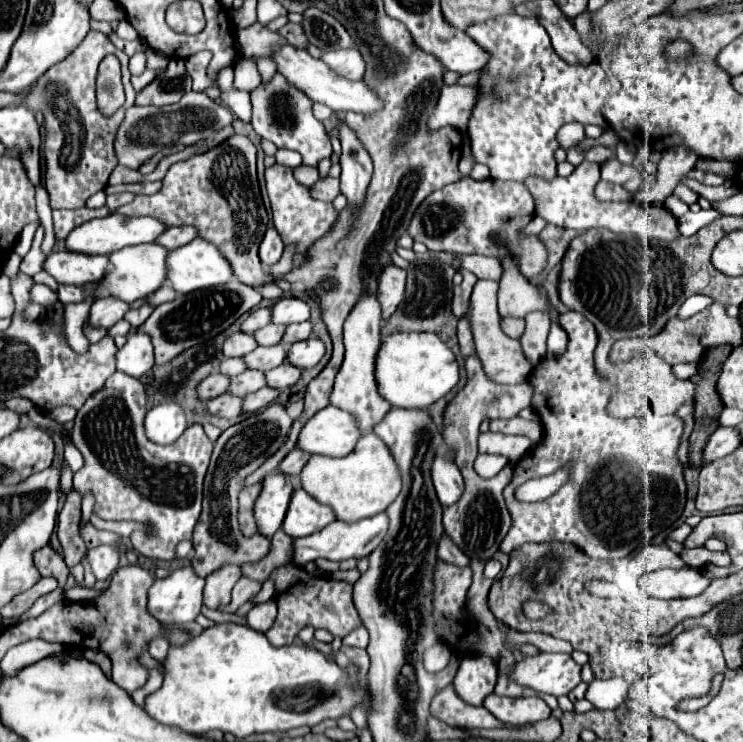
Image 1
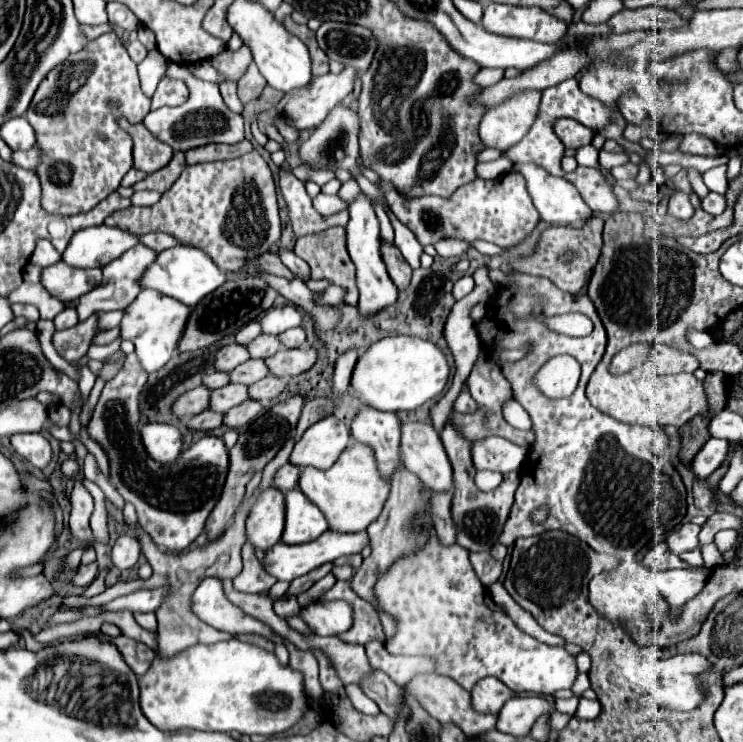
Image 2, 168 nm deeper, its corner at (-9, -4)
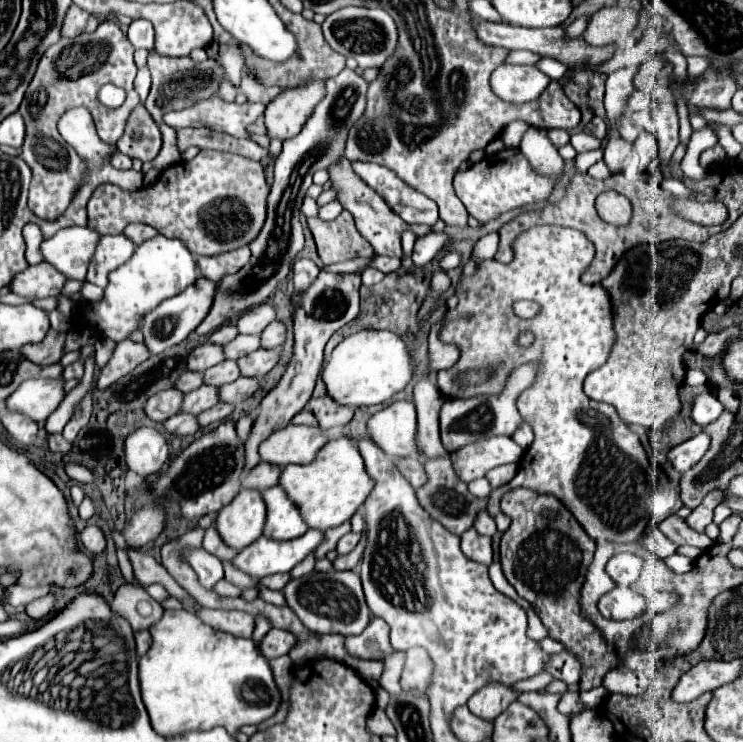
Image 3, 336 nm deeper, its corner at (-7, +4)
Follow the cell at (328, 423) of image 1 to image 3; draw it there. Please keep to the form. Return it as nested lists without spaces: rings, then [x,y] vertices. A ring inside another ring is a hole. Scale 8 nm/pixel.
[[[288,424],[282,430],[276,430],[270,438],[266,438],[260,448],[260,460],[276,466],[288,464],[308,464],[314,460],[314,454],[328,438],[320,428],[312,426],[294,426]]]

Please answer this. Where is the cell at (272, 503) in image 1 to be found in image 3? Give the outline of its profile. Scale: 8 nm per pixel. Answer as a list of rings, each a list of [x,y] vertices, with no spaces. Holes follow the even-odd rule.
[[[240,490],[238,496],[216,514],[214,526],[226,546],[242,550],[262,536],[264,520],[266,506],[262,494],[254,490]]]

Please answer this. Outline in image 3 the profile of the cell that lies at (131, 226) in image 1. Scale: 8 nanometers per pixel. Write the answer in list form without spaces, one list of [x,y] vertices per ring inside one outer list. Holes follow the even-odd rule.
[[[66,228],[40,244],[44,262],[52,264],[66,280],[84,280],[90,256],[98,244],[98,232],[84,228]]]

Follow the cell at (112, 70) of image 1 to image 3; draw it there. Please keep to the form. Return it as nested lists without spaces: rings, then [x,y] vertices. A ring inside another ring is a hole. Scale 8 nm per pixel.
[[[138,104],[128,118],[122,140],[118,140],[118,150],[130,158],[140,158],[142,162],[152,162],[162,146],[162,136],[154,120],[148,116],[144,104]]]

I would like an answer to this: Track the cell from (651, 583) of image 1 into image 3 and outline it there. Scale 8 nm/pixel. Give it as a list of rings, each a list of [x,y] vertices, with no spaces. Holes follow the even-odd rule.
[[[680,554],[668,556],[668,558],[666,558],[666,564],[668,564],[670,570],[676,572],[676,574],[684,574],[684,572],[688,572],[688,570],[692,568],[692,560],[686,558],[686,556],[680,556]]]

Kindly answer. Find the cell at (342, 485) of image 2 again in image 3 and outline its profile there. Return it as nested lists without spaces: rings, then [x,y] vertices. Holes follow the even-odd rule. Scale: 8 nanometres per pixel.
[[[342,436],[328,440],[328,444],[318,450],[310,464],[284,466],[278,478],[278,486],[282,486],[286,496],[296,504],[308,528],[328,530],[350,520],[360,504],[364,504],[366,494],[370,494],[374,484],[364,470],[364,460],[358,452],[358,446],[350,438]]]

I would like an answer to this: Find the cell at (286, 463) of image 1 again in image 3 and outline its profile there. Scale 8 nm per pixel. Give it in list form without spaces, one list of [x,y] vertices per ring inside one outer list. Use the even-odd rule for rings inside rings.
[[[266,462],[256,464],[244,478],[242,478],[242,488],[250,488],[250,490],[266,490],[270,486],[278,484],[278,476],[280,476],[280,466],[272,466]]]

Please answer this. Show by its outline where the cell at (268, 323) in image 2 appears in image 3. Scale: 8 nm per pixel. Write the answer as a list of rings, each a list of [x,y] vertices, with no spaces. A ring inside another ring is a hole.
[[[264,302],[260,306],[254,306],[250,312],[244,312],[238,322],[238,334],[260,334],[266,324],[276,320],[276,310],[270,306],[270,302]]]

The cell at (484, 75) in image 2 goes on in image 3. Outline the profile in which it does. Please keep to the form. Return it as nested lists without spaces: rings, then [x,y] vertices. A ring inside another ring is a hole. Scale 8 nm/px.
[[[514,50],[506,58],[506,62],[512,62],[512,64],[514,62],[516,64],[536,64],[538,60],[542,60],[542,56],[536,52],[530,52],[530,50]]]

